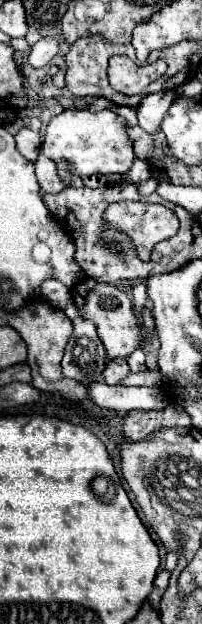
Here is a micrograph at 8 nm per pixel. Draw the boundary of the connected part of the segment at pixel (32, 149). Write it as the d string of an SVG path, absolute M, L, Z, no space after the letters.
M23 127L17 135L17 147L21 151L21 155L25 155L29 161L37 161L37 155L39 155L39 145L41 145L41 137L37 131L31 131L27 127Z

